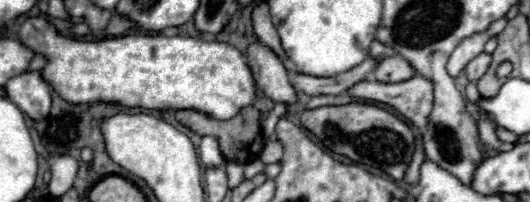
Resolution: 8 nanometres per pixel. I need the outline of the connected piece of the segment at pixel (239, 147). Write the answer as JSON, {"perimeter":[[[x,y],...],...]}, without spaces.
{"perimeter":[[[249,106],[249,108],[243,108],[235,118],[231,120],[213,120],[201,112],[195,112],[195,110],[179,110],[175,114],[175,118],[191,128],[193,132],[197,132],[199,136],[213,136],[219,140],[219,146],[221,146],[221,152],[227,160],[237,160],[237,162],[251,162],[255,158],[259,158],[265,142],[263,142],[263,132],[261,132],[261,126],[259,126],[259,110]]]}

